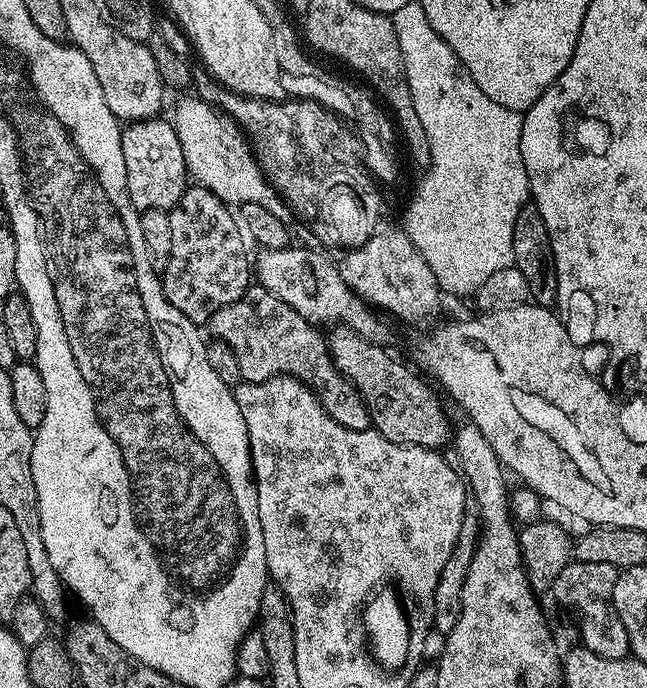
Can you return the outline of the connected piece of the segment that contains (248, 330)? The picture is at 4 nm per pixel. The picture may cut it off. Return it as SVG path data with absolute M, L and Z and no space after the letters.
M249 287L247 292L230 302L230 306L222 306L222 310L214 313L206 328L232 351L241 381L257 384L275 376L292 376L312 389L330 418L346 426L346 430L367 432L373 427L359 390L332 363L325 333L320 333L321 329L313 321L286 306L286 302L274 298L274 294L264 288Z

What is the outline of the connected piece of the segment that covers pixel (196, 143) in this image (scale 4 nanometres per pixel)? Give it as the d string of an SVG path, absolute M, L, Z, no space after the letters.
M207 99L184 100L176 108L176 120L174 127L178 134L178 142L182 142L182 154L188 167L191 179L199 187L208 188L229 206L239 206L244 203L257 203L280 220L287 221L290 209L284 202L283 196L279 195L270 181L264 177L260 164L256 161L251 143L246 139L241 127L230 116L225 116L219 108L208 103Z

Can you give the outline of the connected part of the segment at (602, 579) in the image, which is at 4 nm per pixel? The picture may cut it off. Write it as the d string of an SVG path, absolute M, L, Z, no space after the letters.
M576 560L568 563L565 569L553 580L550 596L560 604L565 604L570 611L576 612L580 619L579 643L586 650L598 654L598 658L611 660L629 659L628 635L626 626L622 626L622 618L612 605L614 586L618 582L620 572L606 562L584 562Z

